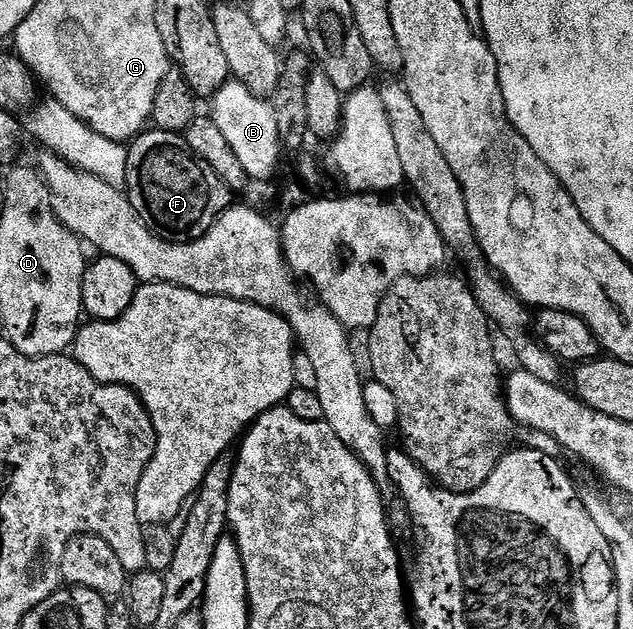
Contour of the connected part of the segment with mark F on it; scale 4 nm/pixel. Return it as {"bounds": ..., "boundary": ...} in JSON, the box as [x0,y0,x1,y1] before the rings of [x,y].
{"bounds":[124,128,234,242],"boundary":[[[155,128],[145,129],[131,139],[124,186],[134,212],[138,212],[138,216],[156,233],[157,238],[165,238],[167,242],[193,242],[204,238],[234,202],[232,189],[218,180],[218,172],[214,172],[214,168],[201,163],[183,136]]]}

